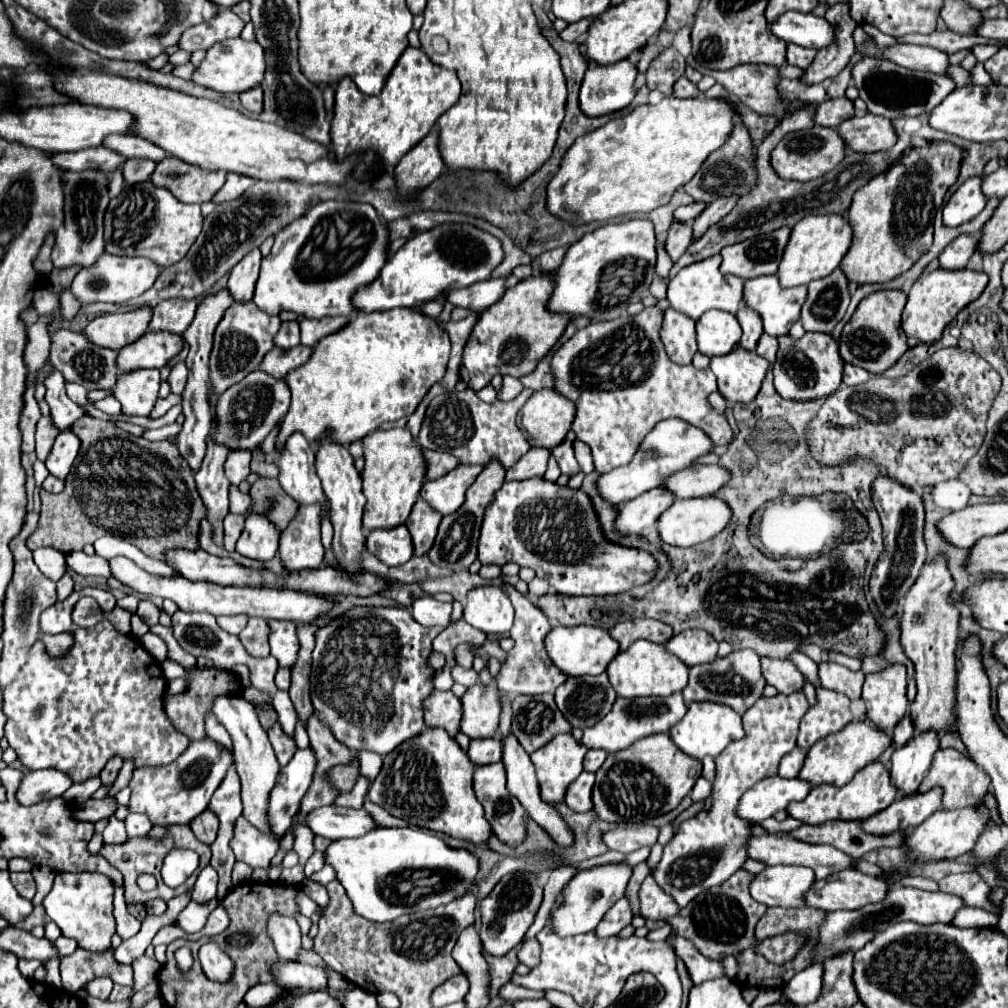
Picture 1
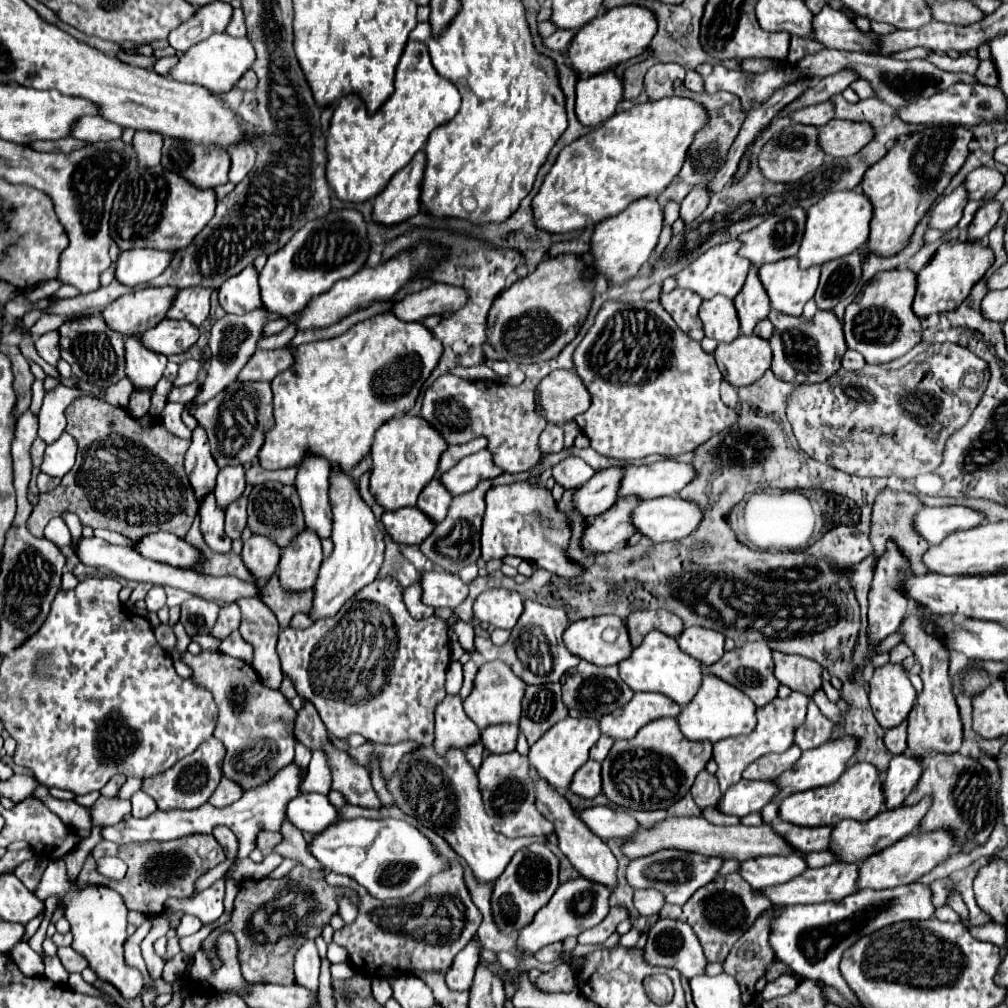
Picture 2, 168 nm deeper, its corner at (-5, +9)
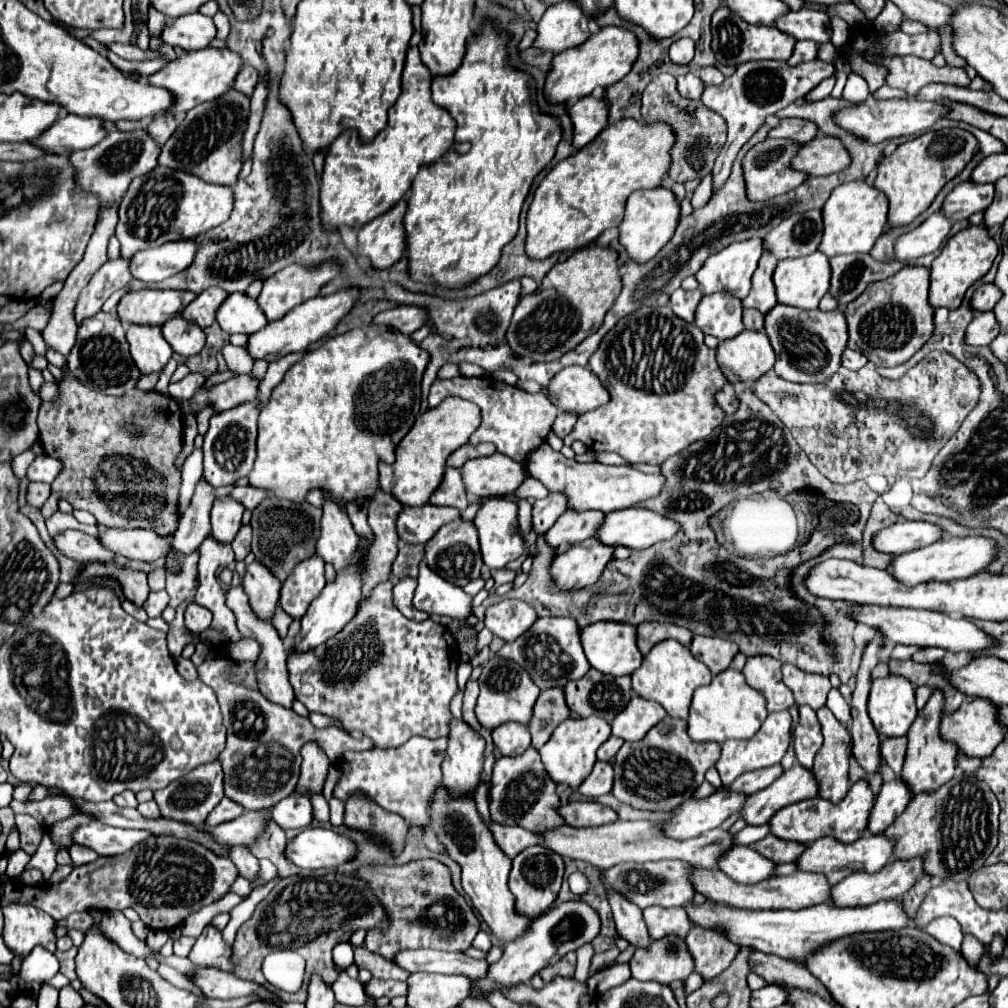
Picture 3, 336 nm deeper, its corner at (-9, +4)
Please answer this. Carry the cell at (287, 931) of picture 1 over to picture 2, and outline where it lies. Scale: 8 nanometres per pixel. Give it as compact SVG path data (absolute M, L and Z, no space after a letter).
M304 940L302 948L296 952L296 984L308 988L310 992L318 992L318 976L320 976L320 958L316 944L312 940Z

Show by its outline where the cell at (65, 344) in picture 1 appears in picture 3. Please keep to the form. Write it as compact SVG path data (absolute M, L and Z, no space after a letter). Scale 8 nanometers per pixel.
M116 311L110 313L96 313L94 317L88 317L78 327L78 339L68 355L68 371L72 377L76 377L82 385L104 393L104 395L124 395L128 389L132 389L140 377L140 371L136 369L126 341L126 331L116 315Z

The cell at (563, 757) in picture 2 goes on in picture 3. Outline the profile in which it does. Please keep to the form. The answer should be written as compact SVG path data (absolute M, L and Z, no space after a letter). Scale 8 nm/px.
M582 717L582 719L566 719L562 721L548 743L538 751L544 763L546 773L552 777L554 783L564 783L576 789L592 771L596 763L598 747L610 737L610 725L602 717Z

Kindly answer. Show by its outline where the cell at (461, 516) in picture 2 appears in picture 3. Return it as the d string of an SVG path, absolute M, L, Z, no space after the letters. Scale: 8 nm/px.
M456 519L448 525L444 525L436 537L432 537L426 545L426 563L428 567L438 573L440 577L444 577L446 581L452 581L458 587L464 587L468 581L480 577L480 569L482 569L482 555L480 555L480 545L478 545L478 533L476 533L476 525L472 525L472 521L464 521L464 519Z

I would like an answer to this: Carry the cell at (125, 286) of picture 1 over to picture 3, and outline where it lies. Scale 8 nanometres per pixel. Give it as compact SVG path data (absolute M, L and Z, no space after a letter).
M172 241L156 249L146 249L130 259L130 273L144 283L164 281L186 269L196 253L196 241Z

